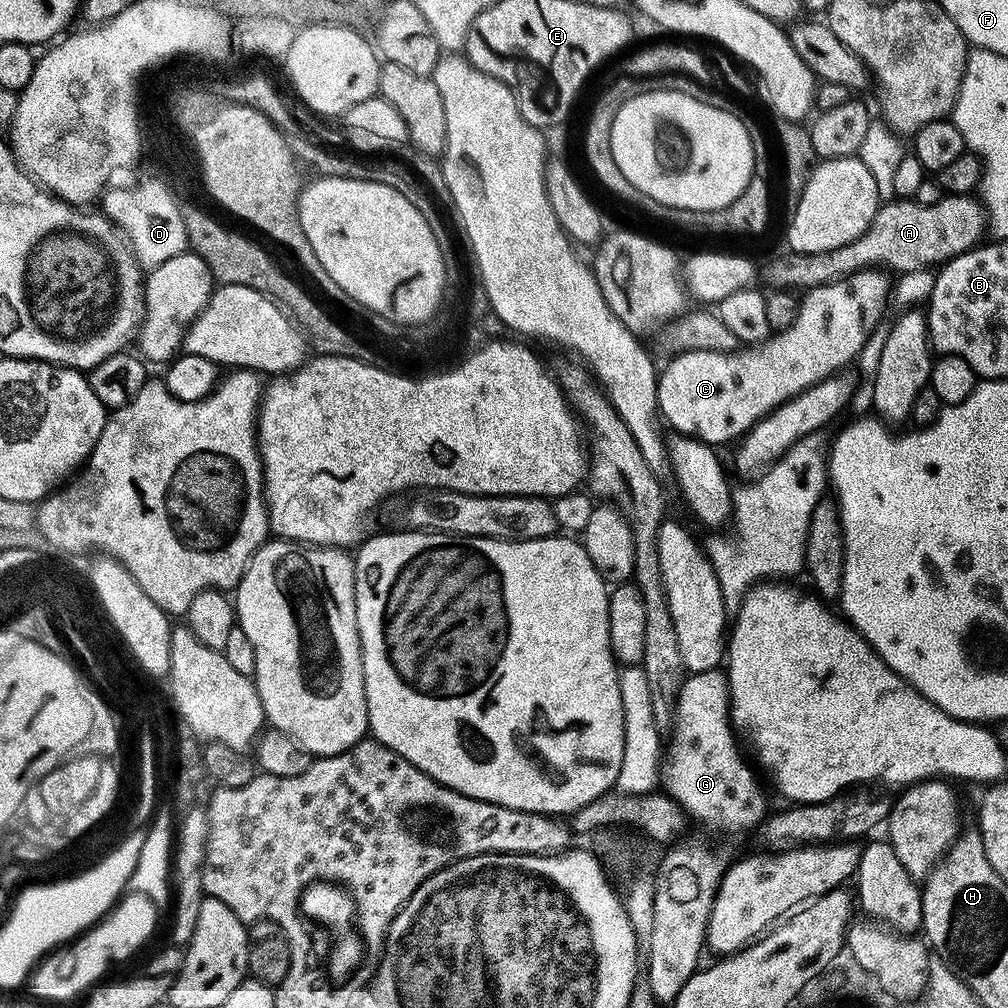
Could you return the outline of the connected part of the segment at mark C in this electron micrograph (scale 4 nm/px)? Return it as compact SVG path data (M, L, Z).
M866 268L842 280L807 289L803 293L804 300L802 296L799 301L792 325L779 329L762 344L744 346L735 352L684 350L673 355L676 357L662 368L656 381L656 406L663 423L674 428L675 433L693 436L704 444L721 446L731 440L739 441L745 432L749 432L763 416L769 416L779 404L785 404L827 376L847 369L857 359L869 334L877 323L885 319L884 307L890 304L890 293L894 288L888 276L887 271Z

